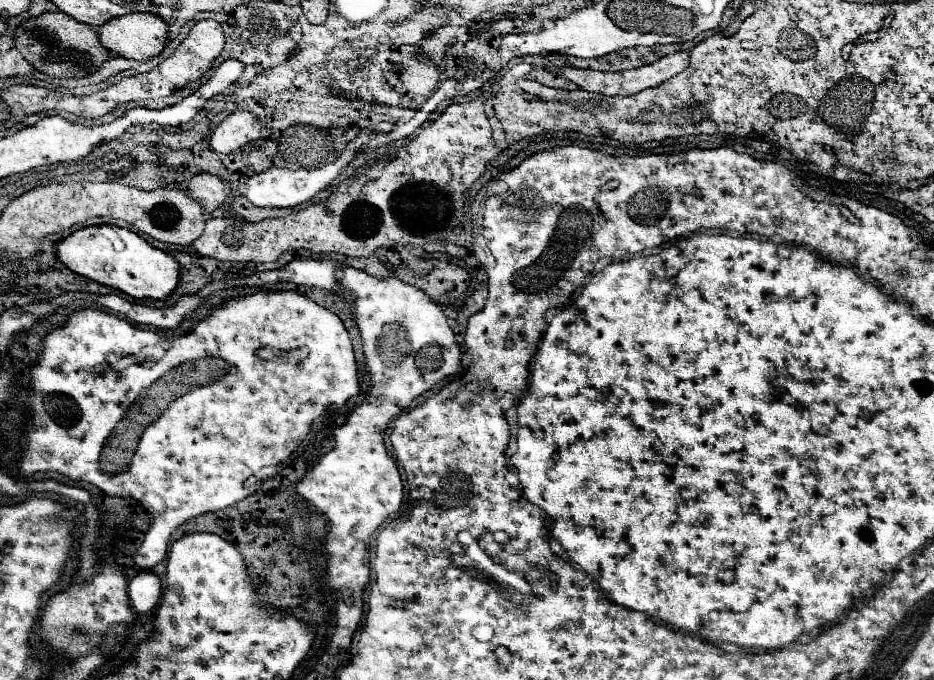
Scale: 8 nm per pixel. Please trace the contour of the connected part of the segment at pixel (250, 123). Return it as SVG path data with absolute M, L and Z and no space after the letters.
M244 109L232 111L210 137L210 147L216 153L232 153L238 147L260 137L260 121L256 115Z

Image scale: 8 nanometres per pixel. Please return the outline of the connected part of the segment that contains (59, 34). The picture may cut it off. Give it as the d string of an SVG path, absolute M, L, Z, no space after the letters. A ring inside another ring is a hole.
M62 11L56 13L42 13L38 17L30 17L22 21L22 25L14 31L14 43L16 49L26 57L28 63L34 65L34 69L50 75L50 77L82 77L94 73L106 59L108 49L104 49L98 41L96 29L90 25L84 25L80 21L74 21L72 17L64 15Z

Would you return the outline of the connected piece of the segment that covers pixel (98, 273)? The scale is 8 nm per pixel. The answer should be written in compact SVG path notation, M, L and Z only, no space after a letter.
M96 225L84 227L54 245L58 259L74 273L94 279L106 287L118 289L134 299L166 299L178 283L178 261L168 253L152 247L130 229Z

